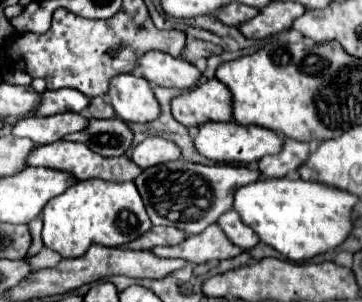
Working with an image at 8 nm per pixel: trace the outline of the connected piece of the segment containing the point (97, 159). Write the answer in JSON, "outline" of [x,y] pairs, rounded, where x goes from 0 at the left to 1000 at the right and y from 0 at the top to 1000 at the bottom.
{"outline":[[[163,464],[163,470],[146,470],[146,477],[124,477],[124,483],[97,483],[97,497],[75,523],[75,543],[80,550],[130,550],[130,556],[152,556],[152,563],[180,563],[180,570],[196,570],[213,596],[285,589],[285,596],[307,596],[307,603],[345,603],[345,596],[373,596],[395,570],[351,517],[290,523],[290,517],[273,517],[268,503],[246,497],[224,470],[180,470],[180,464]]]}

